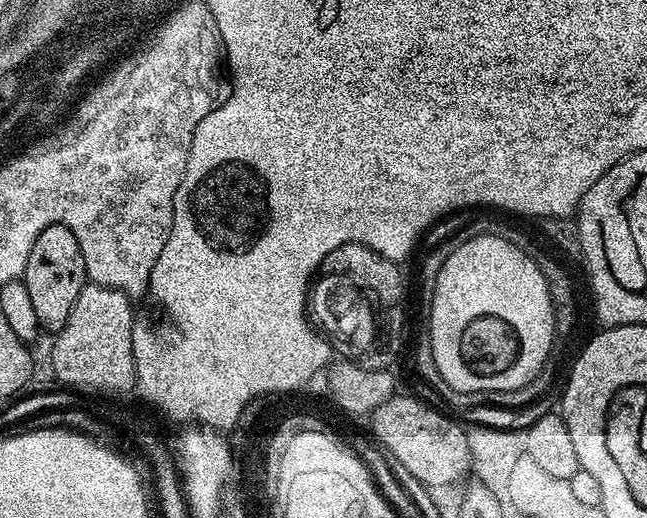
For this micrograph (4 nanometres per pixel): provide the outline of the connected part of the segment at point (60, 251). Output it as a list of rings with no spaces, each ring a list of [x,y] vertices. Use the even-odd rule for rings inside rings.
[[[61,224],[46,226],[46,230],[38,234],[30,250],[22,279],[26,290],[30,290],[30,298],[34,311],[38,314],[41,329],[59,330],[66,327],[70,310],[74,310],[74,302],[78,302],[78,294],[88,280],[86,262],[82,258],[78,238],[74,238],[74,234],[70,234],[70,230],[66,230],[66,226]]]

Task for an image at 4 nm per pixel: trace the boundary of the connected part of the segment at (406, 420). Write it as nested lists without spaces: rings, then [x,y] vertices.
[[[393,394],[386,402],[382,402],[382,406],[372,411],[370,431],[376,435],[377,442],[389,452],[387,455],[391,459],[402,462],[402,466],[406,466],[414,478],[420,476],[420,482],[429,480],[432,483],[444,483],[456,479],[465,467],[465,444],[460,432],[453,424],[444,423],[443,411],[435,412],[412,396],[400,395]]]

